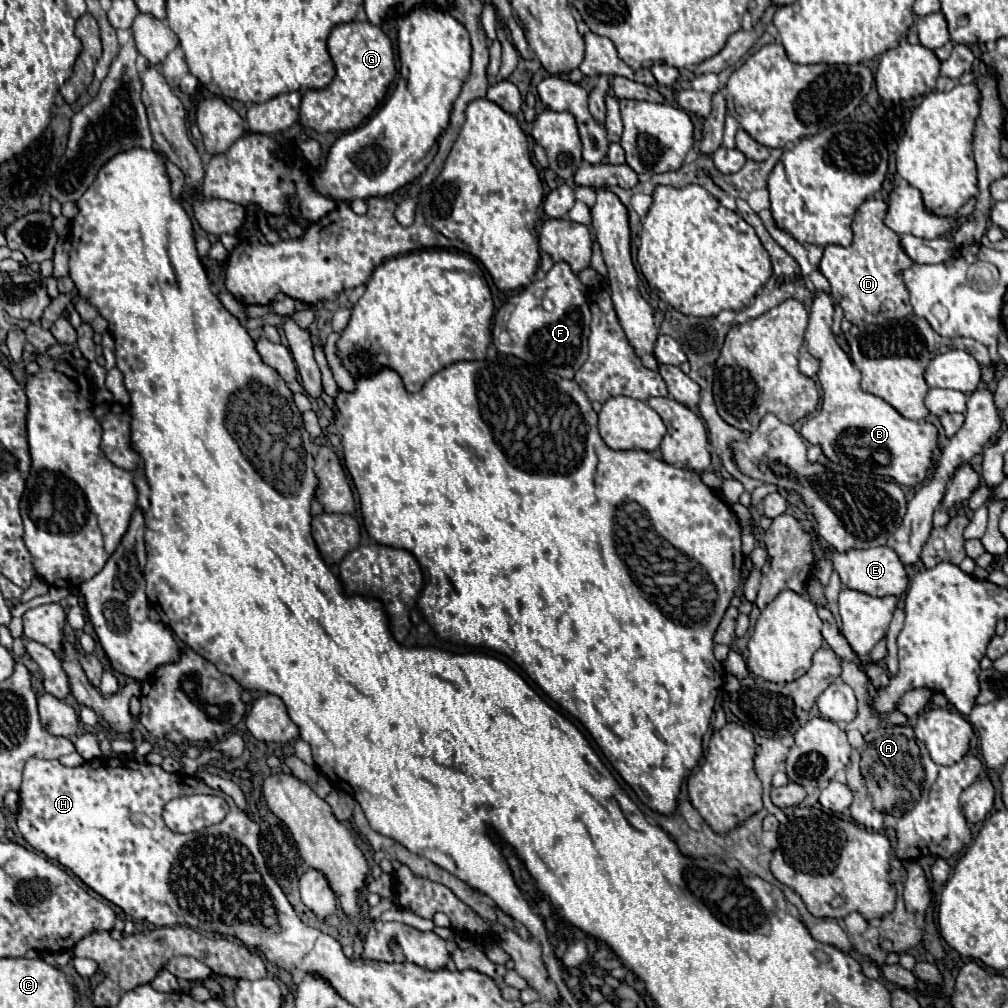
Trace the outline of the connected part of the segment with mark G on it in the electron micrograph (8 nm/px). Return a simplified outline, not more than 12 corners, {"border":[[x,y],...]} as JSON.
{"border":[[368,21],[328,37],[336,77],[302,95],[300,123],[352,131],[396,77]]}

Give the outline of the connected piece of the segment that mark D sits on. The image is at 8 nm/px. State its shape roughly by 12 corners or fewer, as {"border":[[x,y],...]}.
{"border":[[886,203],[854,213],[852,245],[824,247],[820,273],[852,325],[912,313],[912,259]]}

